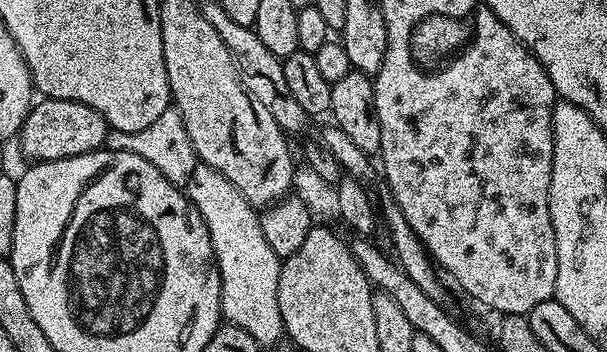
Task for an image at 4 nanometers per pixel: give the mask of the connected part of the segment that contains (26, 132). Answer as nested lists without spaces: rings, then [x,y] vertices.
[[[41,98],[30,108],[19,133],[21,152],[26,161],[62,160],[79,154],[96,152],[105,148],[105,135],[111,131],[105,119],[91,106],[74,100],[51,100]]]

